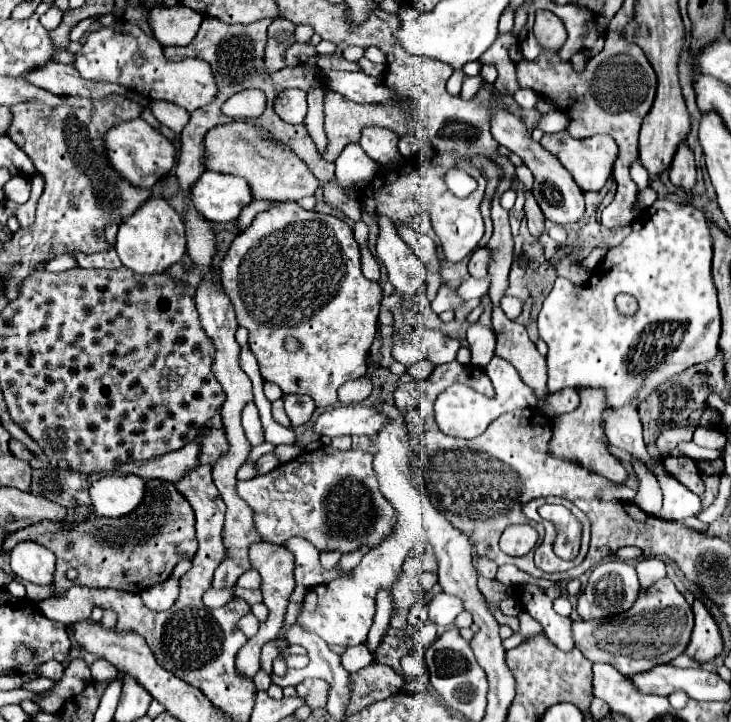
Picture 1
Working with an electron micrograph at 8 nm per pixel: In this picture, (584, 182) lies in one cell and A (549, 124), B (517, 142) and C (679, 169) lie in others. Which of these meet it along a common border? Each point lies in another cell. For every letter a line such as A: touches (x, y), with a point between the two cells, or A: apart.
A: touches (555, 132)
B: touches (562, 166)
C: apart

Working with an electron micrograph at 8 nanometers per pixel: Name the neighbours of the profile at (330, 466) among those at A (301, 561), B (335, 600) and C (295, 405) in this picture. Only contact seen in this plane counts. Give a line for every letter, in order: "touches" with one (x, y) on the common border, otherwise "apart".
A: touches (305, 540)
B: touches (380, 541)
C: apart

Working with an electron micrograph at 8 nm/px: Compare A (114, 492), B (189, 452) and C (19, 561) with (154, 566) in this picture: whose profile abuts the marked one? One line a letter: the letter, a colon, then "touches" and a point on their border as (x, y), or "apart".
A: touches (129, 512)
B: touches (161, 479)
C: touches (45, 547)

